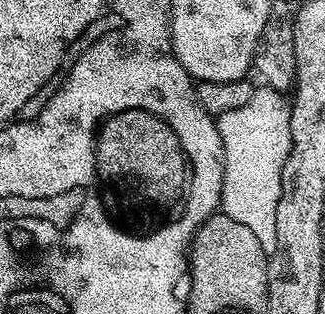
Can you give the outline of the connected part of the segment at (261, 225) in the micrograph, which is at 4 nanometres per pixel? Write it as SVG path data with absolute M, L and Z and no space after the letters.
M257 88L243 108L216 115L215 121L225 153L220 209L244 224L263 244L263 252L271 255L277 247L275 204L279 204L281 173L291 148L290 99L277 90Z

